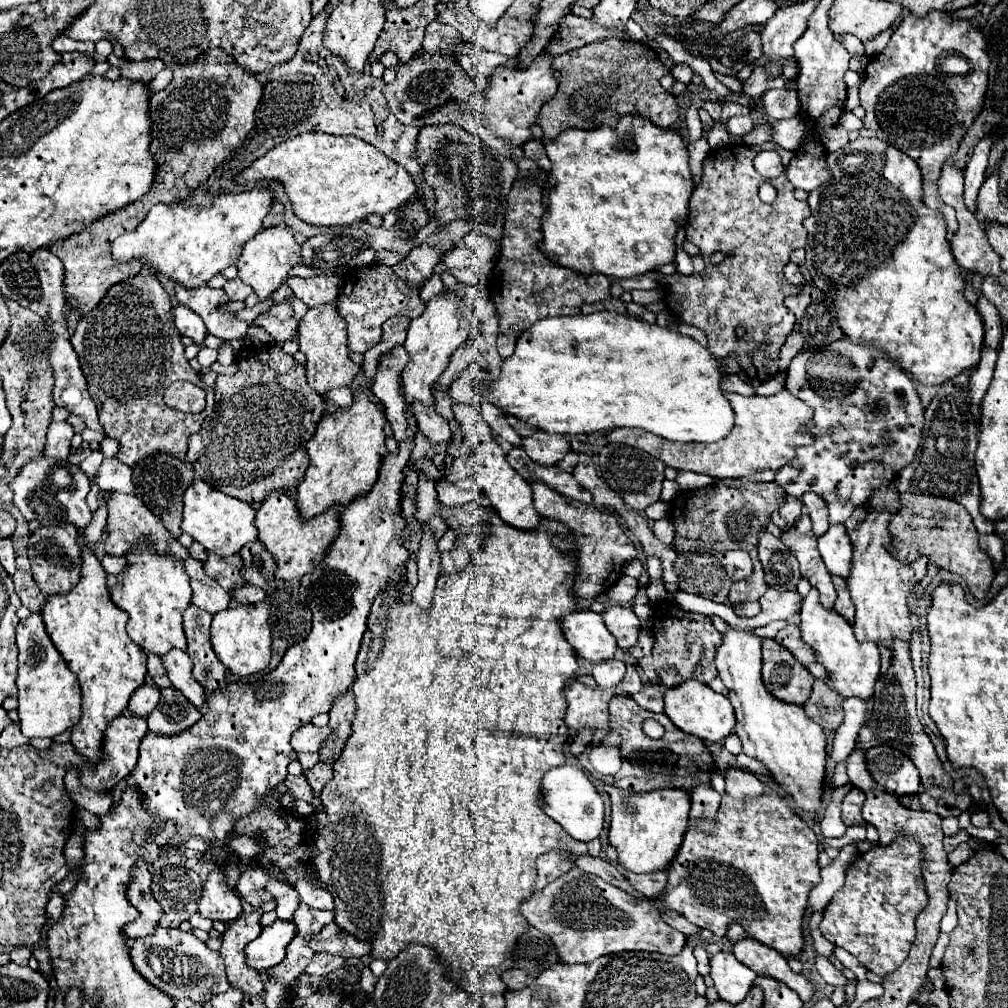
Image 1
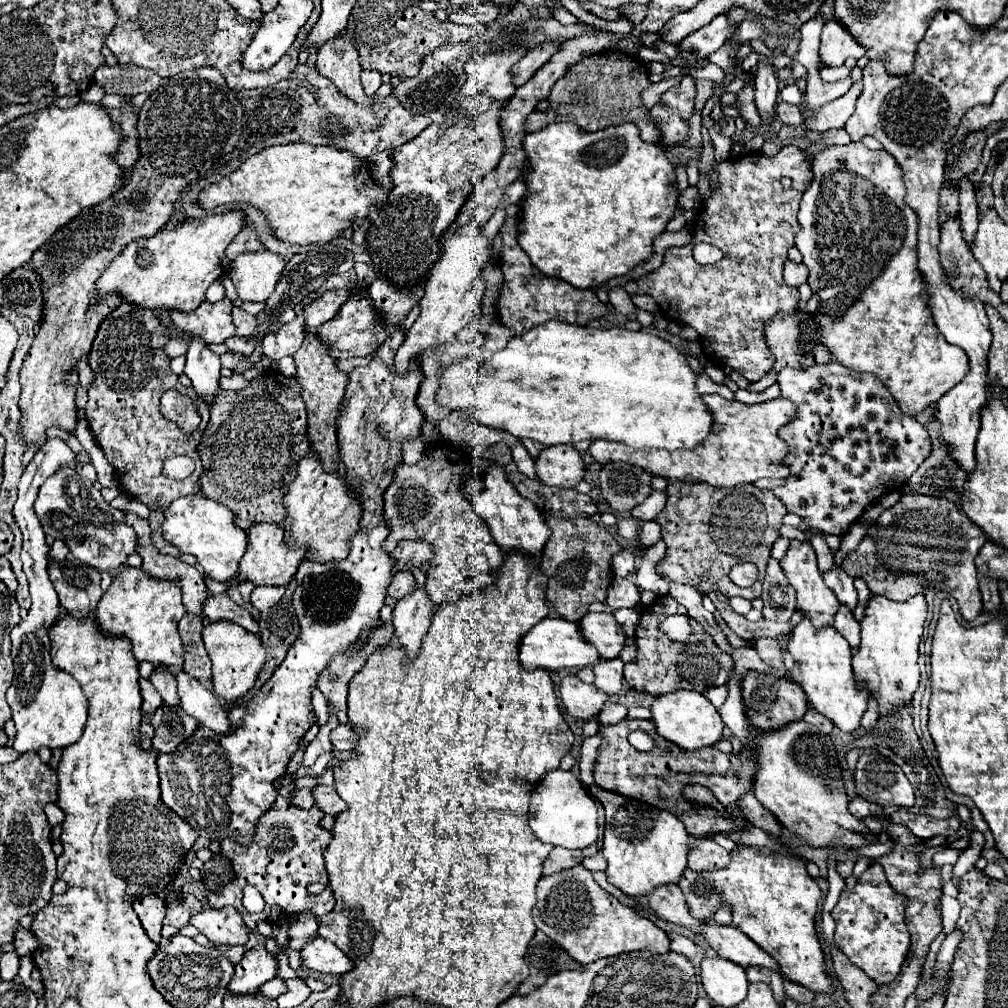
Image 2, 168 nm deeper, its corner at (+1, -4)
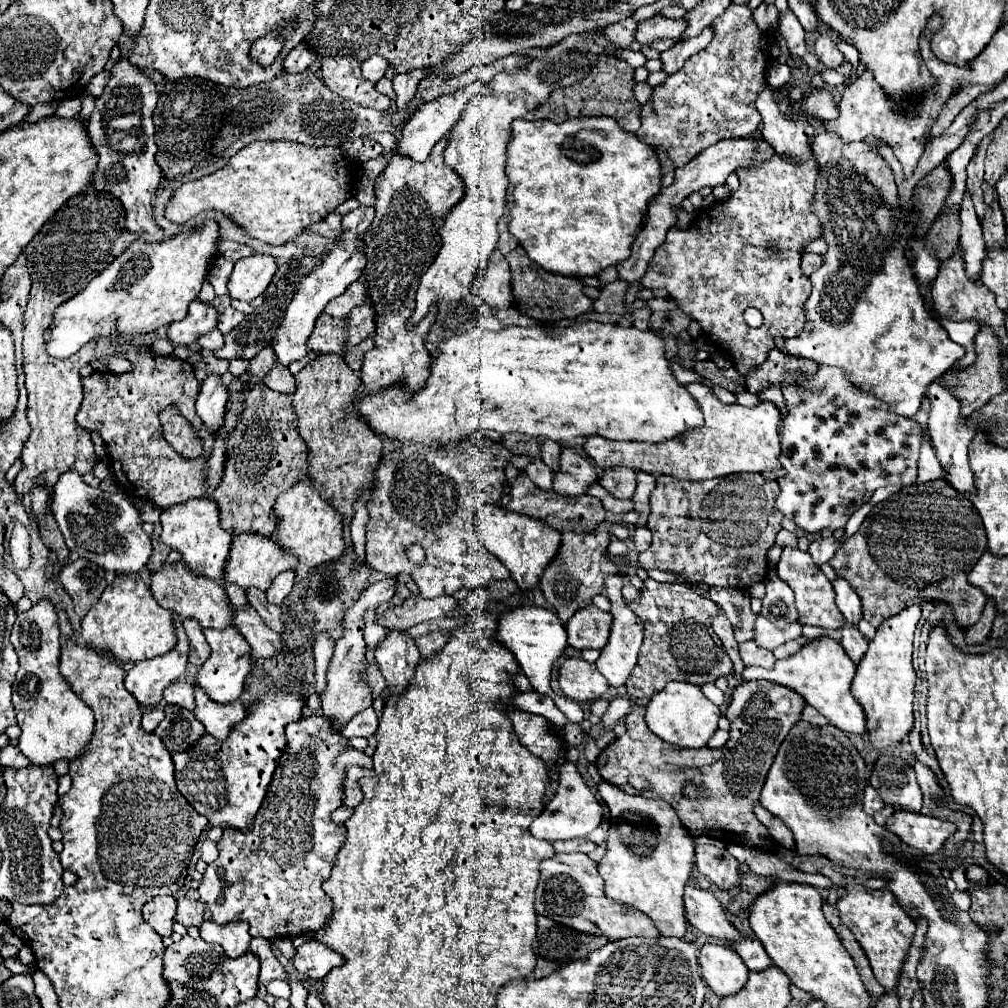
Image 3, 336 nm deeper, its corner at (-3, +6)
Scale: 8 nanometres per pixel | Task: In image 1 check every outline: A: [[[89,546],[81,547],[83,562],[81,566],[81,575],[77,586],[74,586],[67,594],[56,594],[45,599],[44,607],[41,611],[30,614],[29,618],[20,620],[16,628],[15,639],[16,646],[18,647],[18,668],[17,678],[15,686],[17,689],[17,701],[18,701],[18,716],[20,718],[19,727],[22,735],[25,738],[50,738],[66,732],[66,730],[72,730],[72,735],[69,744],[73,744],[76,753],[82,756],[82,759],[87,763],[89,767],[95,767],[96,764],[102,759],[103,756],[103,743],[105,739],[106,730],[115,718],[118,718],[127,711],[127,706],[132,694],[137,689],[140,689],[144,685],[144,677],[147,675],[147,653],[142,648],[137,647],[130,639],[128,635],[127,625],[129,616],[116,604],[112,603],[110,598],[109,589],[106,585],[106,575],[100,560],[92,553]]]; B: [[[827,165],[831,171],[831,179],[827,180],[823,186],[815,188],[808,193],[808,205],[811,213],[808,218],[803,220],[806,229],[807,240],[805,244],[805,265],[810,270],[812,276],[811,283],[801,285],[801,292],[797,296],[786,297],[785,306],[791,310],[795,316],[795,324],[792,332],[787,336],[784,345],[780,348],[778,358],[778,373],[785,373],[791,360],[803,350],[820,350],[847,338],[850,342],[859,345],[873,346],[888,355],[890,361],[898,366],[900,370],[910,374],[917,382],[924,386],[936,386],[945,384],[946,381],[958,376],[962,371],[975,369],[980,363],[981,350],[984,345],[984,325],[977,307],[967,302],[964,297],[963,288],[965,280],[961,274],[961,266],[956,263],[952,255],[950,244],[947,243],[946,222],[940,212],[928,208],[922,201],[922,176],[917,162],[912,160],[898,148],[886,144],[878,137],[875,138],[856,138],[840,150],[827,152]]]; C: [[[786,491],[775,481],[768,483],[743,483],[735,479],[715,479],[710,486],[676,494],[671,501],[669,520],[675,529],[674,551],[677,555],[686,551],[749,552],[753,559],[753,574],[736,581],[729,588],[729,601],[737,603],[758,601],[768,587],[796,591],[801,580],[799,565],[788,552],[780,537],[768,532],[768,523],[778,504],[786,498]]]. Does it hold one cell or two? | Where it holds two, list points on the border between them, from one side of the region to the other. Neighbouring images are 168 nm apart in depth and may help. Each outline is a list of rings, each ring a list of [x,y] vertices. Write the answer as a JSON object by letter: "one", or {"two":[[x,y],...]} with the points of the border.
{"A":{"two":[[41,611],[45,630],[51,642],[80,686],[82,712],[71,729]]},"B":{"two":[[811,283],[823,292],[825,298],[830,303],[834,311],[835,320],[844,336]]},"C":{"two":[[766,529],[758,536],[757,558],[762,568],[763,579],[769,586]]}}

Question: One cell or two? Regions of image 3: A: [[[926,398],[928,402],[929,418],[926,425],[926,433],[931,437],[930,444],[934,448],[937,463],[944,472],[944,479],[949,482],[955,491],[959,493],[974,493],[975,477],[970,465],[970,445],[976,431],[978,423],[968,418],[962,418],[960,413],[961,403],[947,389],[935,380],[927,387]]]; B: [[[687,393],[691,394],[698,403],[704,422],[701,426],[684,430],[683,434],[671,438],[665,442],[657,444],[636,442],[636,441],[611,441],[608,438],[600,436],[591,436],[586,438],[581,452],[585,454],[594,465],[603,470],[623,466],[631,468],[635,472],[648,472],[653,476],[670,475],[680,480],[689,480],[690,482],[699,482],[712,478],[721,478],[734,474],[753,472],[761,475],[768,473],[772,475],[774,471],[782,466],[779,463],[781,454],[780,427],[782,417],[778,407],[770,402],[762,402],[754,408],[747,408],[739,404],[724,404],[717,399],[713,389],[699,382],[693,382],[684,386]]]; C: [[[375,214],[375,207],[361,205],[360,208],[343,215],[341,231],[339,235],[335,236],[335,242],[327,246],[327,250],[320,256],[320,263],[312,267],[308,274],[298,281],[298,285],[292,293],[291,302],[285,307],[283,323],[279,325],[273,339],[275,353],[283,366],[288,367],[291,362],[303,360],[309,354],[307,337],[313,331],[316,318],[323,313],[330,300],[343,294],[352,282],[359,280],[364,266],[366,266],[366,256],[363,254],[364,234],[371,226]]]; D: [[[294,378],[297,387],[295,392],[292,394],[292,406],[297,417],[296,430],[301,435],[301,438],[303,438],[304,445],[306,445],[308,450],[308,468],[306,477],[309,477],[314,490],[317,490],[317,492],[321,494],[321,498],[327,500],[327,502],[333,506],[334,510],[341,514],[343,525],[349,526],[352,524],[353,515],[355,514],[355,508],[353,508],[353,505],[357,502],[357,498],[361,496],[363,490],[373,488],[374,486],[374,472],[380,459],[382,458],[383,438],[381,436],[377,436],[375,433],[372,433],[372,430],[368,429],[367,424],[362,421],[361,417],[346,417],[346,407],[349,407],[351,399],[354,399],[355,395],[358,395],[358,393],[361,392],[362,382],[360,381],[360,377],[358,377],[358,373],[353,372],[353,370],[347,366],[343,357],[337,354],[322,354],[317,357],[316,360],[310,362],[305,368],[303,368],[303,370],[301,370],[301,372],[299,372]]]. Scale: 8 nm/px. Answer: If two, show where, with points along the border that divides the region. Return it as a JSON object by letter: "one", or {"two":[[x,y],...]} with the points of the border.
{"A":"one","B":"one","C":"one","D":"one"}

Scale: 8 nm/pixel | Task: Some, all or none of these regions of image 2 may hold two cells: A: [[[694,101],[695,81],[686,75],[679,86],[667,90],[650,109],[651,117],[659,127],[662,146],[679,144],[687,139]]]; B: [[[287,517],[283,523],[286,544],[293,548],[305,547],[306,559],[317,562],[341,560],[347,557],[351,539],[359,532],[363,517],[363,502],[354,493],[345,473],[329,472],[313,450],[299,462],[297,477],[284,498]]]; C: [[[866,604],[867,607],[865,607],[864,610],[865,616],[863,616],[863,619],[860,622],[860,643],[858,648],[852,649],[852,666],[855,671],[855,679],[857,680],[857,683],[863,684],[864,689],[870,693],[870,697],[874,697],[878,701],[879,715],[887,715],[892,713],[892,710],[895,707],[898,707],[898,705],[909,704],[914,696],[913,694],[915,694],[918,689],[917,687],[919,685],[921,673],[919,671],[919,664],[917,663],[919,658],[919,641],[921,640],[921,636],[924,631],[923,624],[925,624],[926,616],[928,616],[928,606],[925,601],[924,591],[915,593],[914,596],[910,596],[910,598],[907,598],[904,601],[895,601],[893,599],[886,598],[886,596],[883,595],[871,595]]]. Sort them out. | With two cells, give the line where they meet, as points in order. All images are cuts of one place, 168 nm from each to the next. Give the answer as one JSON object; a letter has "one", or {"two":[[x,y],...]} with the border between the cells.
{"A":"one","B":"one","C":"one"}

